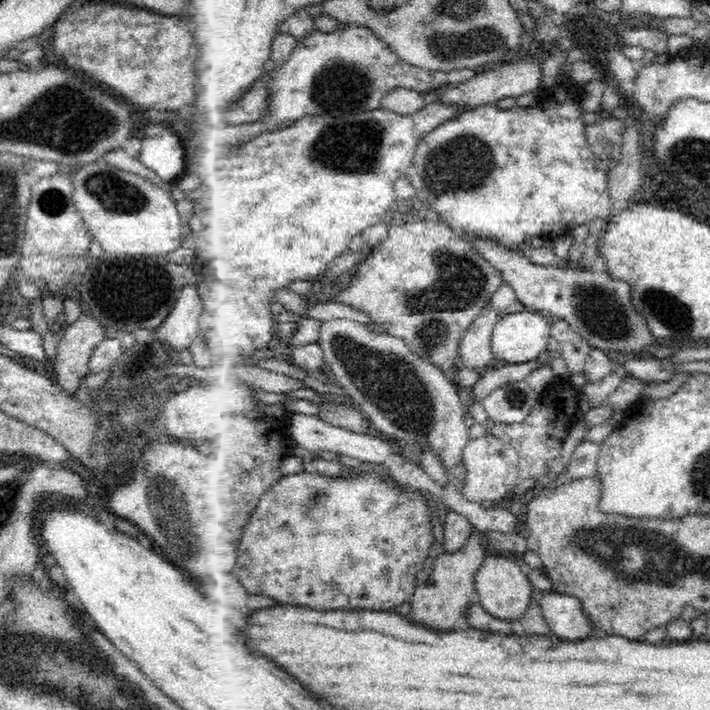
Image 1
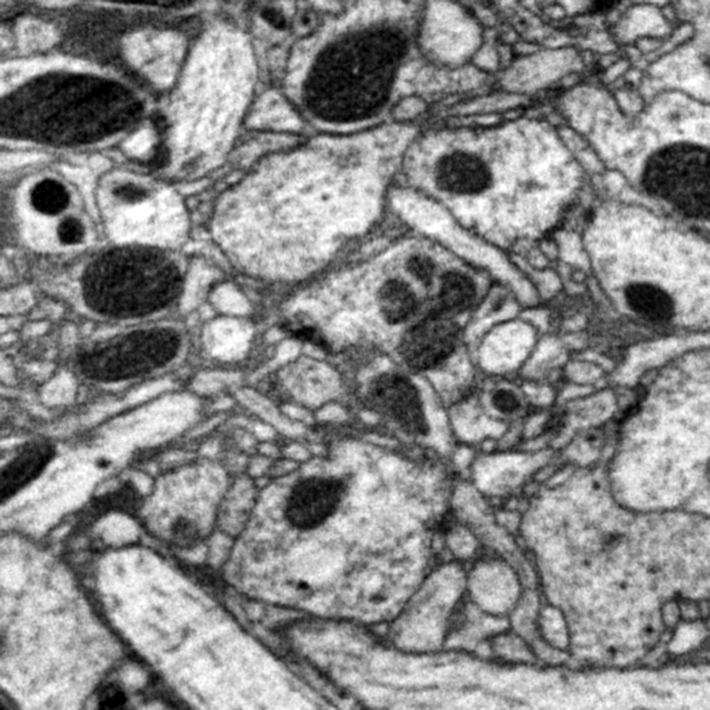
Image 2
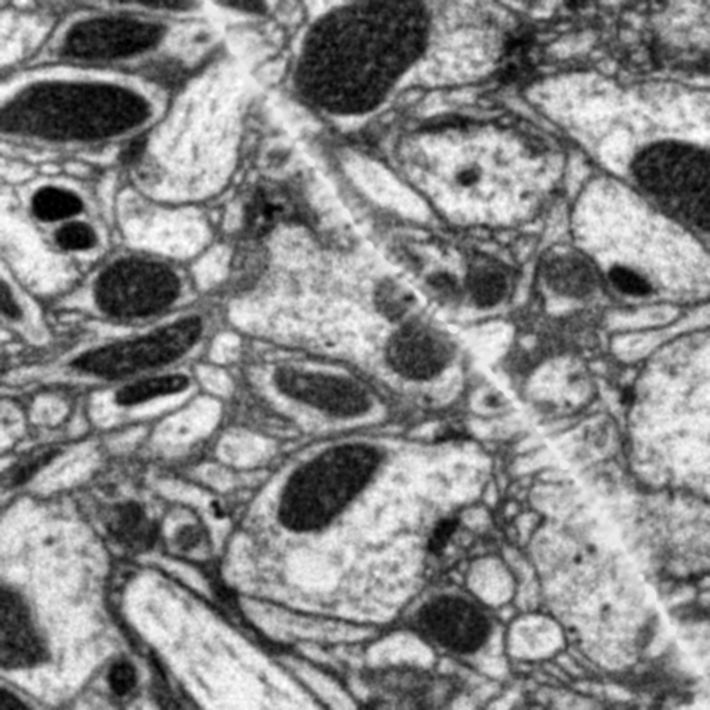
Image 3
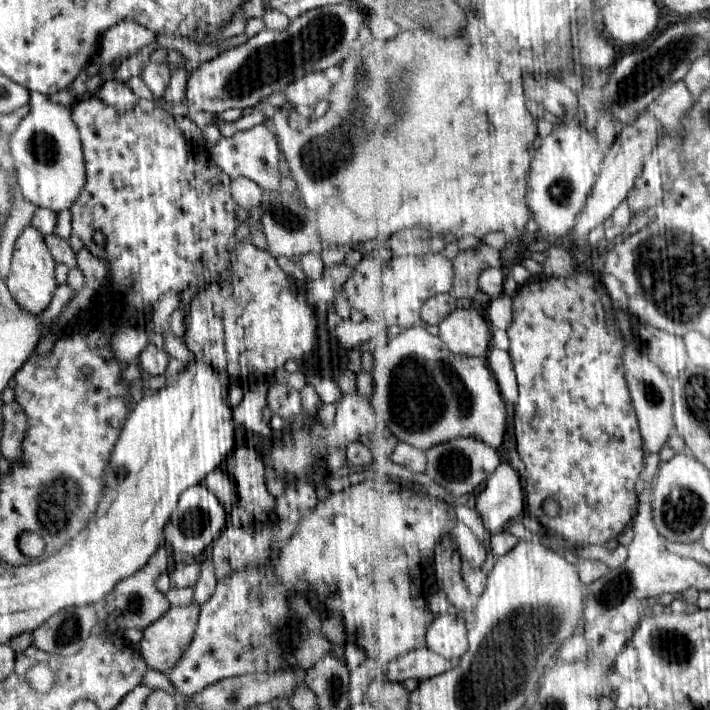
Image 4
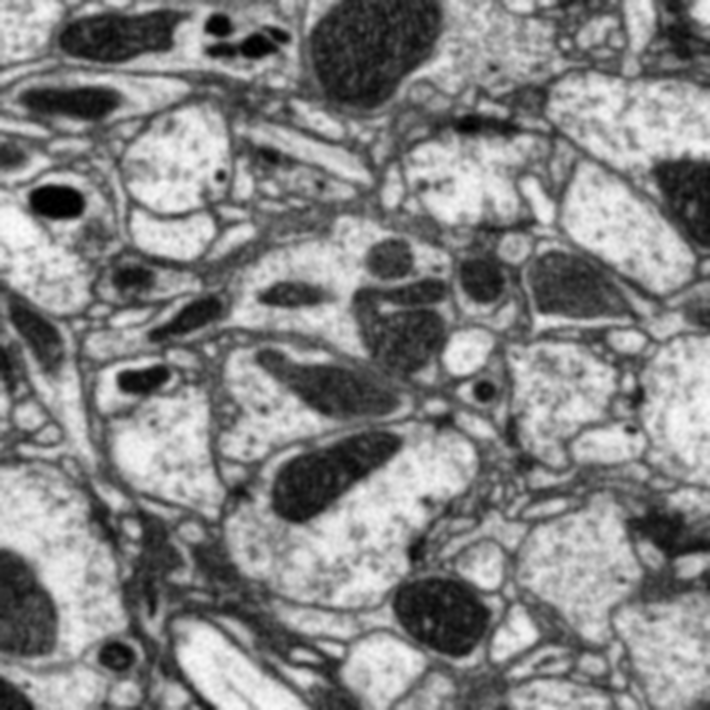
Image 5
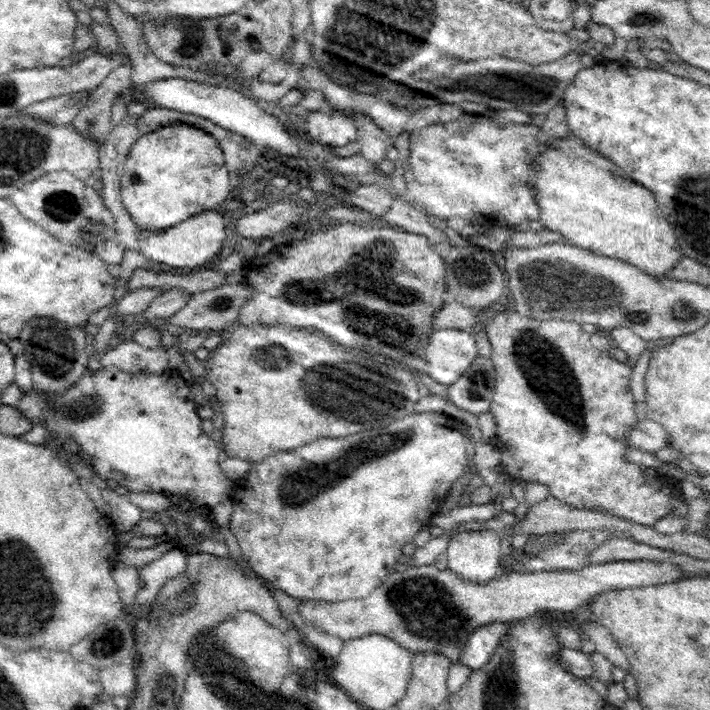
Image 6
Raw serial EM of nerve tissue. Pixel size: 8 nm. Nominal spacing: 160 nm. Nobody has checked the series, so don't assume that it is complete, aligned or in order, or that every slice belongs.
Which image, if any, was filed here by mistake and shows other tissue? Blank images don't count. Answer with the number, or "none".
4

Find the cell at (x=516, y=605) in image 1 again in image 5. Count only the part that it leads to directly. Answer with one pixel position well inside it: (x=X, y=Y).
(x=483, y=565)

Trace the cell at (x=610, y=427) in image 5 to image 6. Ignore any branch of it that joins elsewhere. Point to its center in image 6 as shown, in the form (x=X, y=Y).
(x=646, y=435)

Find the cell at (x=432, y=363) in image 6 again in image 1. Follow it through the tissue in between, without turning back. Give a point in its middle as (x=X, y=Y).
(x=520, y=338)

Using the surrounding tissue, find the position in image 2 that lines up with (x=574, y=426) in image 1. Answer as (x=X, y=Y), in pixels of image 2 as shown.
(x=575, y=435)

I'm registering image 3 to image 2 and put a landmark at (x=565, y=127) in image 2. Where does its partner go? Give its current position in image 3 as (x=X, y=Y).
(x=561, y=122)

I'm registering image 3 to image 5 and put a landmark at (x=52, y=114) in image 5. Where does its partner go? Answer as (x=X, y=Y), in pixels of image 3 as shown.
(x=56, y=119)

